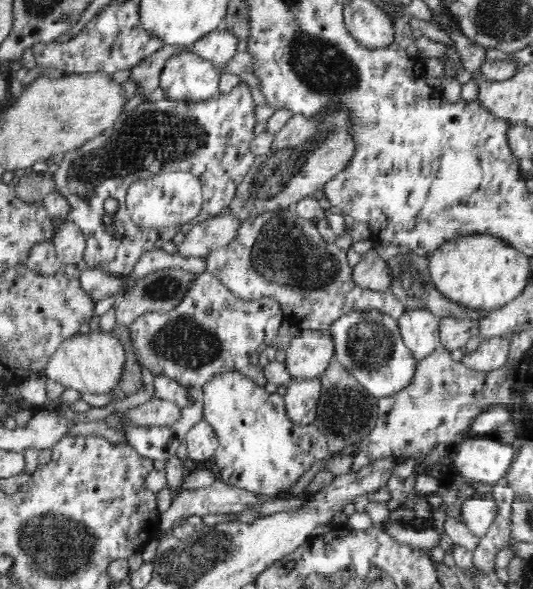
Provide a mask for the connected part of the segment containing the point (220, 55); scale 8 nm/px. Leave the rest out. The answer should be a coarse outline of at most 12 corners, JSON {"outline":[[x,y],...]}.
{"outline":[[223,28],[166,62],[159,84],[175,101],[218,95],[238,38]]}

